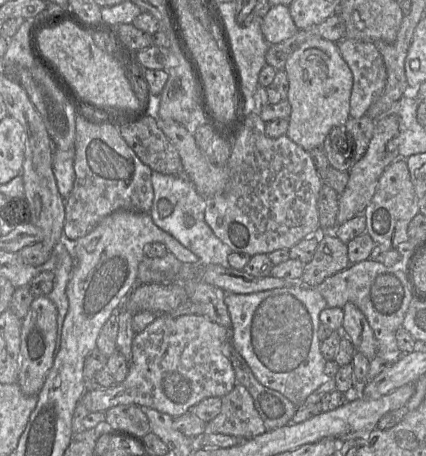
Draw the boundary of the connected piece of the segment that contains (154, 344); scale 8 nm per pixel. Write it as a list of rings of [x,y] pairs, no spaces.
[[[157,314],[156,319],[143,331],[137,333],[132,343],[132,361],[124,381],[106,390],[88,390],[83,403],[90,412],[107,412],[117,405],[136,405],[179,417],[209,397],[223,397],[237,384],[236,375],[229,360],[230,329],[227,329],[200,314],[172,317]]]

